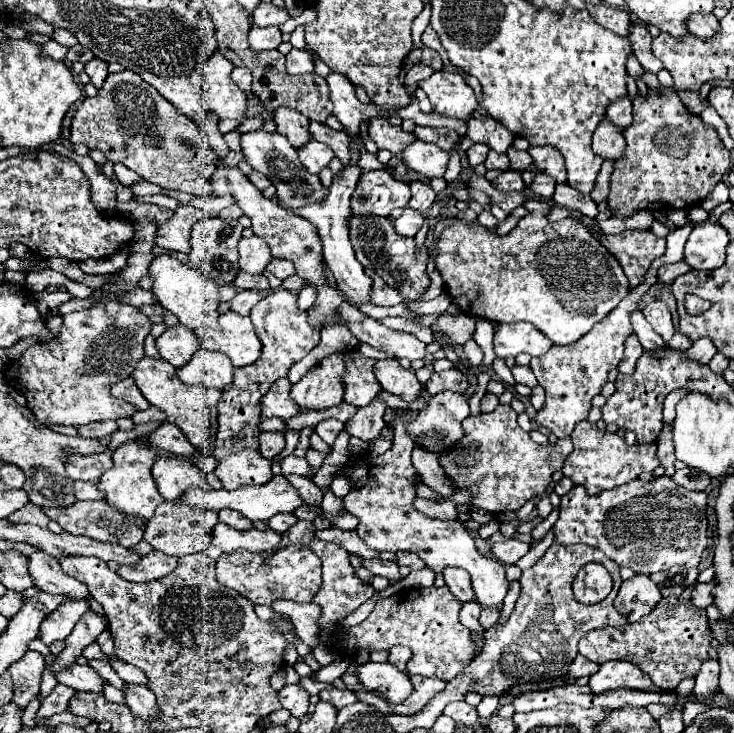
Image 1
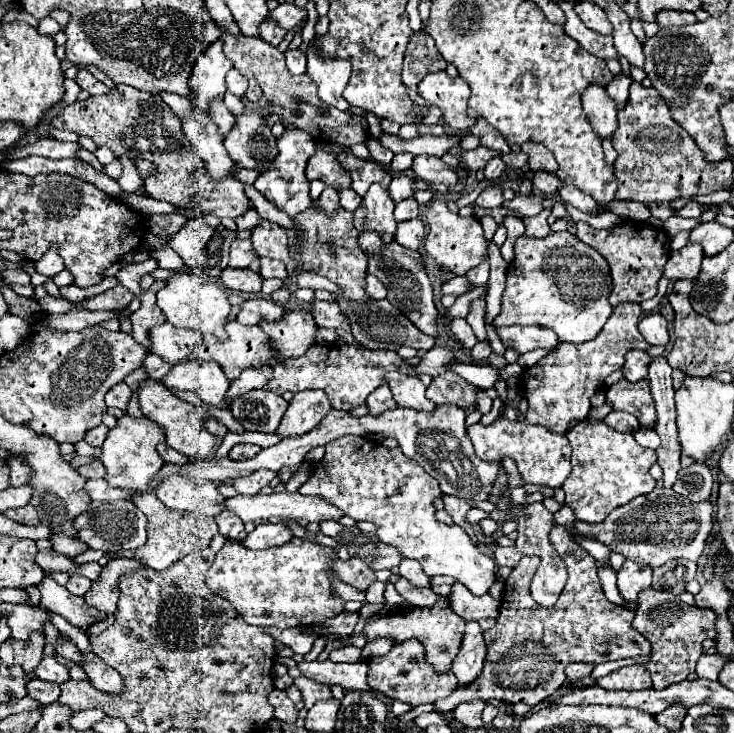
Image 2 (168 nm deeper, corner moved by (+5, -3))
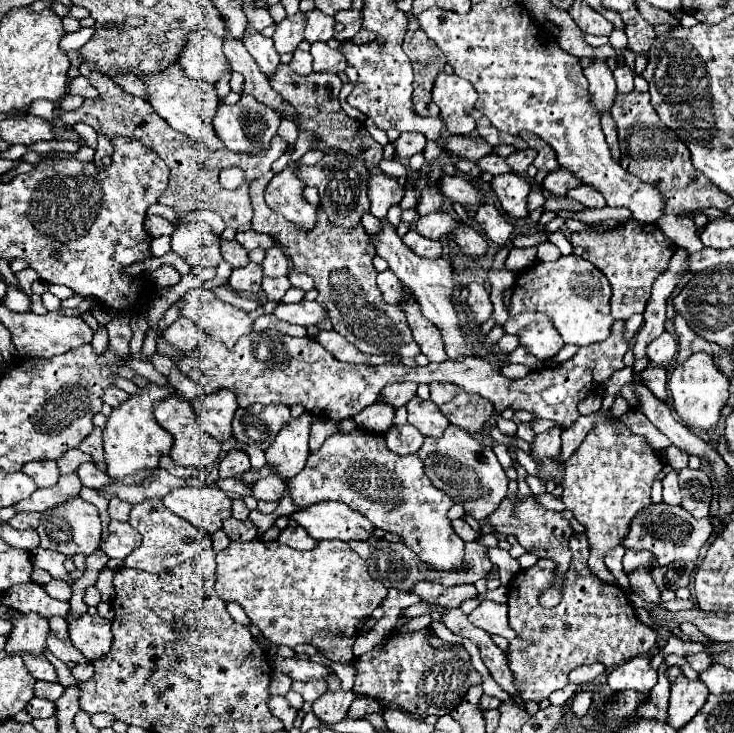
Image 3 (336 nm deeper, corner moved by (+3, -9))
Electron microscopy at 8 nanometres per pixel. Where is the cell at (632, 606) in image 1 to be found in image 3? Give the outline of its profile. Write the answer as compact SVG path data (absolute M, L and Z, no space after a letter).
M626 551L622 565L624 565L624 573L630 573L632 569L640 567L640 565L648 565L648 561L652 561L652 553L648 551Z

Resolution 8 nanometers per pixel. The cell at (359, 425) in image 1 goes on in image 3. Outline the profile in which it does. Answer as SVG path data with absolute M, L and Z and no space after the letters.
M396 383L396 385L386 385L380 393L380 403L390 405L394 409L402 407L406 401L410 401L410 397L416 393L416 385L414 383Z

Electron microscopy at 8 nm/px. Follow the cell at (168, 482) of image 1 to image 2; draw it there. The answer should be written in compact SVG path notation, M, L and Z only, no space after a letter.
M170 475L162 481L156 491L158 499L170 509L192 511L200 515L216 517L220 515L226 505L222 493L216 489L214 483L194 483L192 479L182 479L180 475Z

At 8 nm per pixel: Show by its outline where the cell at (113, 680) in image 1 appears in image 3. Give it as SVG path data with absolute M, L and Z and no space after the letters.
M52 617L48 623L50 623L50 633L54 637L60 637L60 639L68 639L70 637L68 635L68 623L64 621L64 617Z

